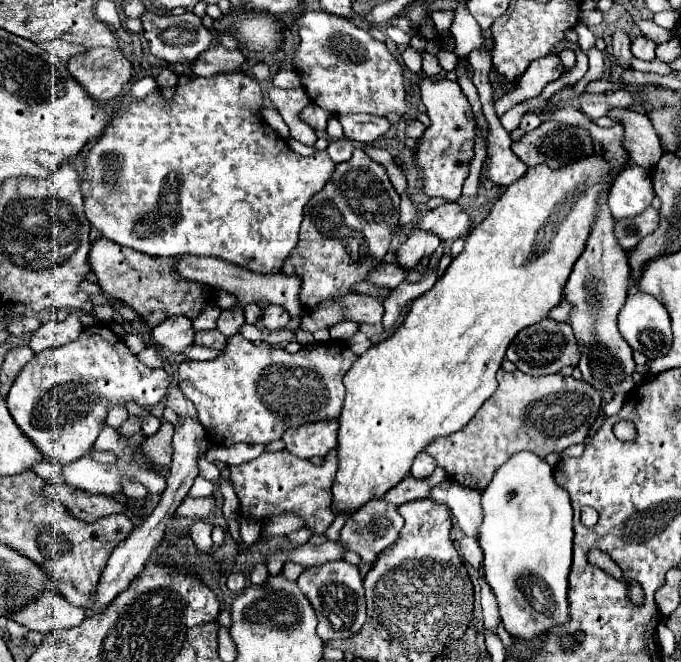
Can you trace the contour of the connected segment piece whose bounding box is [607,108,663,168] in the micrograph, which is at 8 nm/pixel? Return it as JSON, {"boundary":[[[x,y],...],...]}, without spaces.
{"boundary":[[[609,108],[607,116],[625,126],[625,148],[631,160],[643,168],[653,168],[663,156],[663,148],[649,120],[643,114],[625,108]]]}

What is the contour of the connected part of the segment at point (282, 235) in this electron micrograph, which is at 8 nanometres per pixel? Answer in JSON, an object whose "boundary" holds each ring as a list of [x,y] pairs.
{"boundary":[[[243,72],[215,74],[211,78],[189,78],[185,86],[179,84],[175,88],[157,88],[153,94],[149,94],[143,100],[131,100],[113,116],[113,120],[109,122],[105,132],[95,140],[95,144],[91,146],[85,158],[81,192],[85,200],[85,216],[91,222],[91,226],[97,228],[101,236],[105,236],[107,240],[113,240],[121,246],[133,248],[149,256],[169,256],[169,242],[173,242],[173,252],[179,256],[183,254],[211,256],[249,268],[253,272],[279,272],[283,260],[289,256],[289,252],[295,248],[299,240],[299,226],[303,220],[305,204],[315,192],[319,192],[327,184],[327,180],[335,170],[335,162],[327,156],[325,150],[317,150],[315,156],[299,156],[287,146],[283,138],[279,146],[279,134],[257,116],[261,108],[263,108],[261,84]]]}

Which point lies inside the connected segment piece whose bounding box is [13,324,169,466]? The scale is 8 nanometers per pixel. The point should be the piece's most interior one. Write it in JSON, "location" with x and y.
{"location":[61,399]}

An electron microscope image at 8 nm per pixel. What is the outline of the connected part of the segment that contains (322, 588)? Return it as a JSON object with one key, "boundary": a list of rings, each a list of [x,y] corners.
{"boundary":[[[333,560],[321,566],[313,566],[313,568],[305,568],[305,572],[299,576],[297,580],[299,588],[307,594],[307,598],[311,600],[317,618],[319,618],[319,626],[317,626],[317,634],[321,640],[331,642],[331,640],[339,640],[339,638],[349,638],[353,636],[357,630],[361,630],[361,626],[365,624],[365,588],[363,588],[363,580],[359,576],[359,568],[345,562],[345,560]]]}

